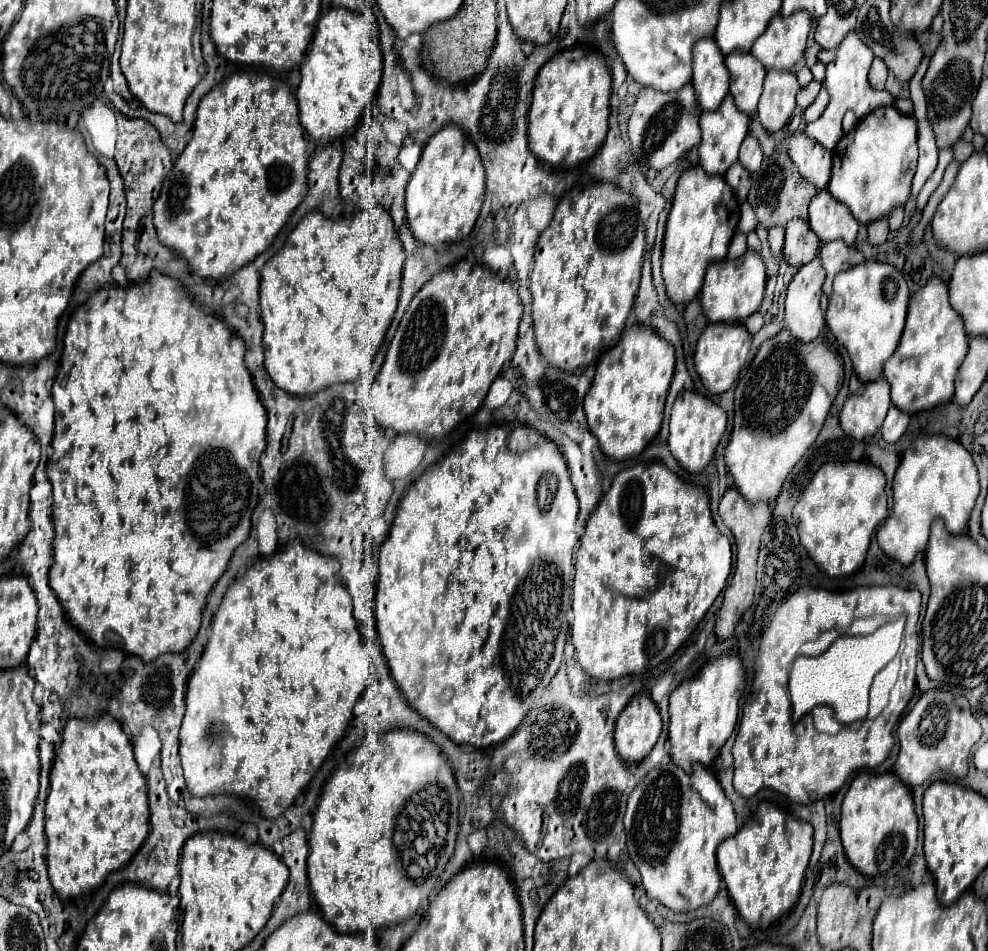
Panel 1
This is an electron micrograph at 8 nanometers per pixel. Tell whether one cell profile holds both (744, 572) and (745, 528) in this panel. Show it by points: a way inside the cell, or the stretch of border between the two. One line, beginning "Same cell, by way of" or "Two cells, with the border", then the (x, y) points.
Same cell, by way of (743, 550)

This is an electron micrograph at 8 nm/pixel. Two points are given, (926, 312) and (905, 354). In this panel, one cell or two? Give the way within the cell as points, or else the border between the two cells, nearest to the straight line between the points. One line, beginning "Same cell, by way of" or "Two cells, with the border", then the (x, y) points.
Same cell, by way of (914, 345)

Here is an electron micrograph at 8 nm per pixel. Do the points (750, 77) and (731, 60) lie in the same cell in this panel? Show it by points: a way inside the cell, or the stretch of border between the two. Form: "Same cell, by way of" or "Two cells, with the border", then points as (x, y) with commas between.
Same cell, by way of (741, 68)

